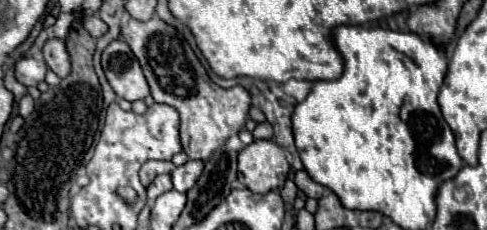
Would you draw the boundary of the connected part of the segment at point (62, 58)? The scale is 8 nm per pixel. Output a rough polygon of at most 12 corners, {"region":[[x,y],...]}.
{"region":[[49,39],[43,47],[47,67],[69,75],[65,41]]}

